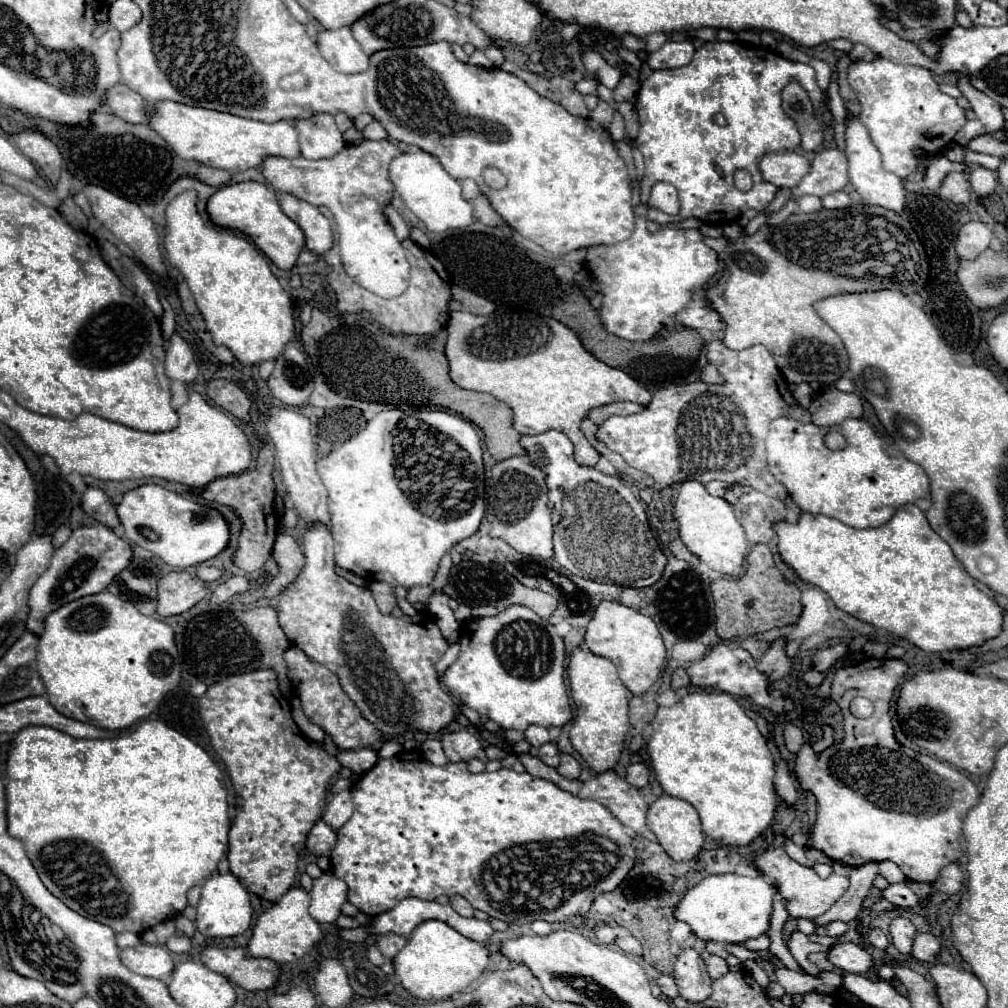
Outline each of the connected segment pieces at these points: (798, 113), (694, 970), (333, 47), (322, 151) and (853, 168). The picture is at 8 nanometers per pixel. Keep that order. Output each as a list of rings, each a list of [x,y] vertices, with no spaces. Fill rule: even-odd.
[[[790,81],[782,89],[782,109],[794,119],[800,131],[800,147],[804,151],[818,151],[824,141],[822,117],[816,115],[814,105],[798,81]]]
[[[684,949],[674,963],[674,981],[680,997],[688,1003],[704,1001],[710,995],[712,979],[706,973],[704,959],[694,949]]]
[[[348,27],[318,33],[318,49],[322,57],[340,73],[362,73],[368,69],[368,55],[362,53]]]
[[[314,115],[306,121],[294,121],[298,129],[300,155],[306,159],[330,159],[346,145],[332,115]]]
[[[846,111],[846,119],[844,119],[844,125],[846,125],[846,157],[848,157],[848,175],[850,175],[850,183],[854,185],[854,189],[860,193],[860,197],[864,199],[866,205],[880,205],[880,207],[886,207],[890,211],[896,211],[896,213],[902,213],[904,209],[904,185],[902,185],[902,179],[890,171],[886,171],[882,167],[882,161],[880,161],[880,153],[878,149],[874,147],[870,135],[868,135],[868,129],[864,127],[864,123],[858,119],[858,115],[852,115]]]

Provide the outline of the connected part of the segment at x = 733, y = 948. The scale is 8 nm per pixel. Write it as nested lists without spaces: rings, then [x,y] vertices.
[[[728,945],[728,953],[732,953],[732,955],[736,955],[742,963],[746,963],[748,959],[760,959],[754,951],[748,951],[744,945]]]

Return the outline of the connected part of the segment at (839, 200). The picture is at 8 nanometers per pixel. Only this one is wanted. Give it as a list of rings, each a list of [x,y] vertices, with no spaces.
[[[836,191],[836,193],[830,193],[822,199],[822,207],[824,209],[844,209],[846,205],[852,205],[852,199],[848,197],[848,193],[844,191]]]

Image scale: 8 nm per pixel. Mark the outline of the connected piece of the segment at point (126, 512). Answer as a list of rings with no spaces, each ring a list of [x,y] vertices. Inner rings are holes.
[[[154,483],[140,485],[140,487],[124,493],[122,501],[116,505],[116,511],[118,511],[120,523],[124,525],[124,533],[126,533],[128,541],[148,549],[150,553],[158,555],[164,563],[168,563],[176,569],[186,569],[190,565],[202,563],[202,561],[218,555],[230,539],[226,521],[222,519],[222,515],[216,509],[202,507],[194,501],[180,497],[178,493],[172,493]],[[144,527],[152,529],[158,535],[158,539],[148,541],[142,535]]]

